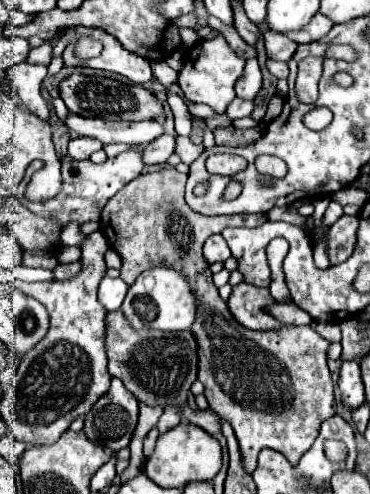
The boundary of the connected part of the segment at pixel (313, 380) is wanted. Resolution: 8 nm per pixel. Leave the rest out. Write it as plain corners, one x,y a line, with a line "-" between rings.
161,169
157,173
139,175
131,183
127,183
117,195
113,195
101,213
99,231
107,237
109,247
115,249
121,259
121,279
131,285
137,275
141,275
145,269
155,265
167,265
173,269
179,269
187,275
187,281
193,285
197,293
197,319
191,325
191,331
199,345
199,381
205,385
205,397
209,401
209,407
231,423
235,437
239,441
241,449
241,461
247,473
255,471
257,455
261,449
275,449
283,453
289,463
295,463
301,459
301,455
313,445
317,439
317,431
321,423
335,415
335,397
333,397
333,381
327,367
327,349
331,341
317,335
309,325
307,327
283,327
279,331
259,333
249,331
241,327
233,315
229,313
225,301
219,297
217,287
213,285
213,273
209,269
209,263
203,259
203,243
213,233
221,233
225,227
259,227
267,221
264,213
219,215
219,217
205,217
201,213
195,213
185,203
185,181
187,175
179,173
177,169

